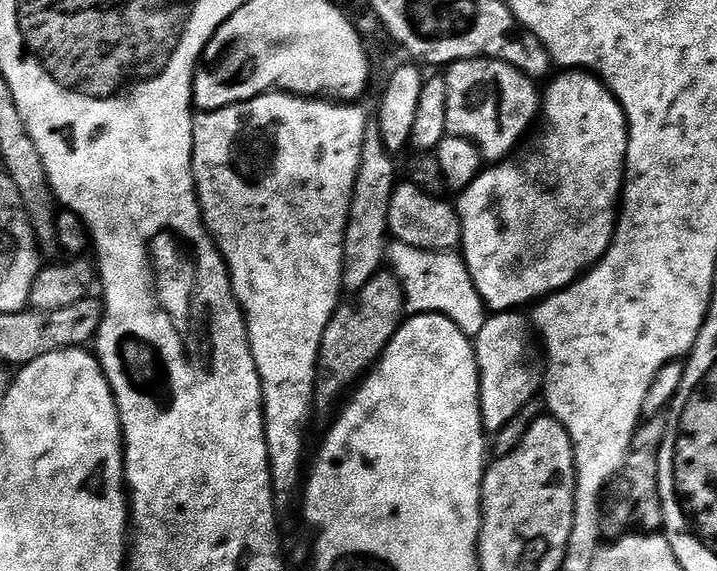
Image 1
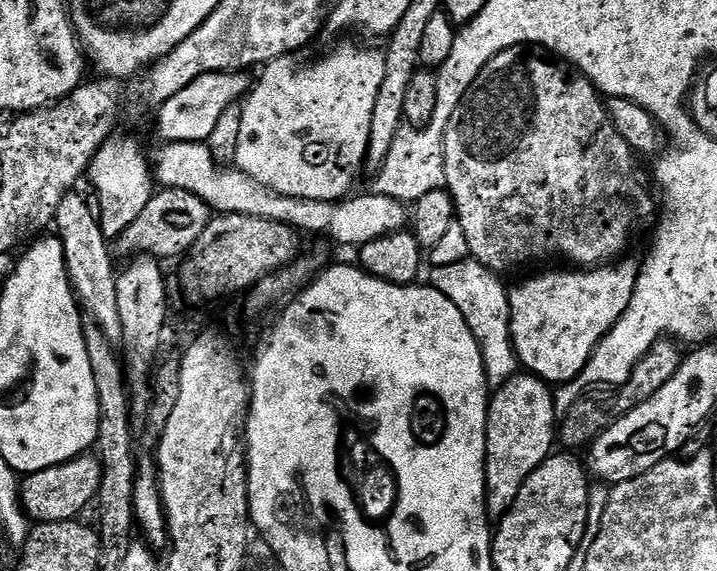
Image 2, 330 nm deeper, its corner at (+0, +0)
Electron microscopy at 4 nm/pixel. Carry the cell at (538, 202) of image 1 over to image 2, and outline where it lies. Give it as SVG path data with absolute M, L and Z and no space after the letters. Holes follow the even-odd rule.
M628 259L592 266L587 270L548 272L545 276L536 276L508 292L509 308L512 311L511 342L519 363L531 375L540 377L549 385L559 386L570 383L588 365L588 360L604 335L620 321L622 314L630 306L641 265Z

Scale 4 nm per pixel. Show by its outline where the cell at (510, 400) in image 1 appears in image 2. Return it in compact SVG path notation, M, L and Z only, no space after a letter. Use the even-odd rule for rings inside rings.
M517 374L512 376L508 381L500 387L497 387L495 391L491 393L488 402L488 421L486 422L486 450L488 451L488 457L486 458L486 466L484 469L486 470L486 486L488 487L488 510L493 517L499 518L503 516L505 512L511 510L512 503L518 498L518 494L522 490L526 478L530 478L530 474L534 474L534 470L538 470L538 466L542 466L542 462L553 455L554 448L552 448L552 443L555 445L558 440L558 411L553 393L553 389L549 387L545 381L541 380L538 376L531 374Z

